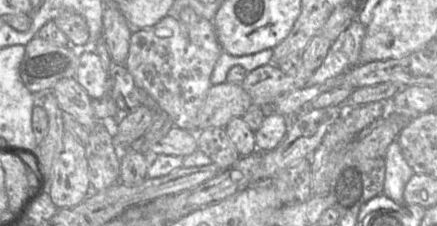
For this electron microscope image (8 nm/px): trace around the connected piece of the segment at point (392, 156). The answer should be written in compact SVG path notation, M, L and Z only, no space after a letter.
M397 140L388 147L385 163L386 176L383 194L397 204L403 204L405 203L403 198L405 186L415 172L405 160Z

